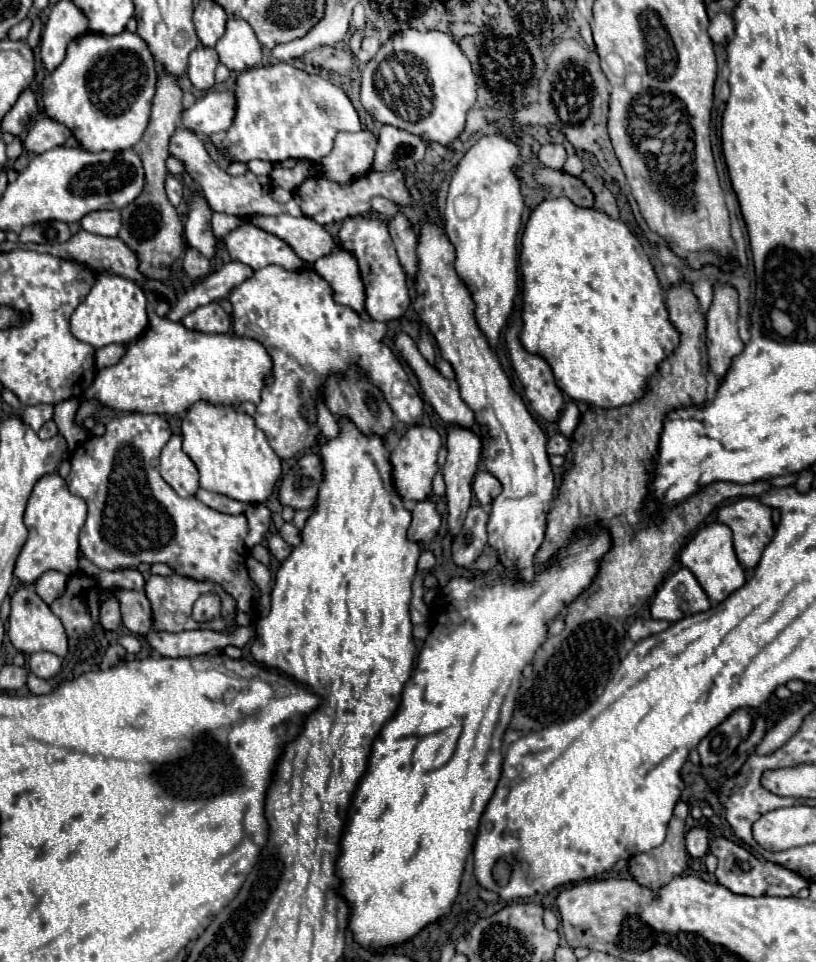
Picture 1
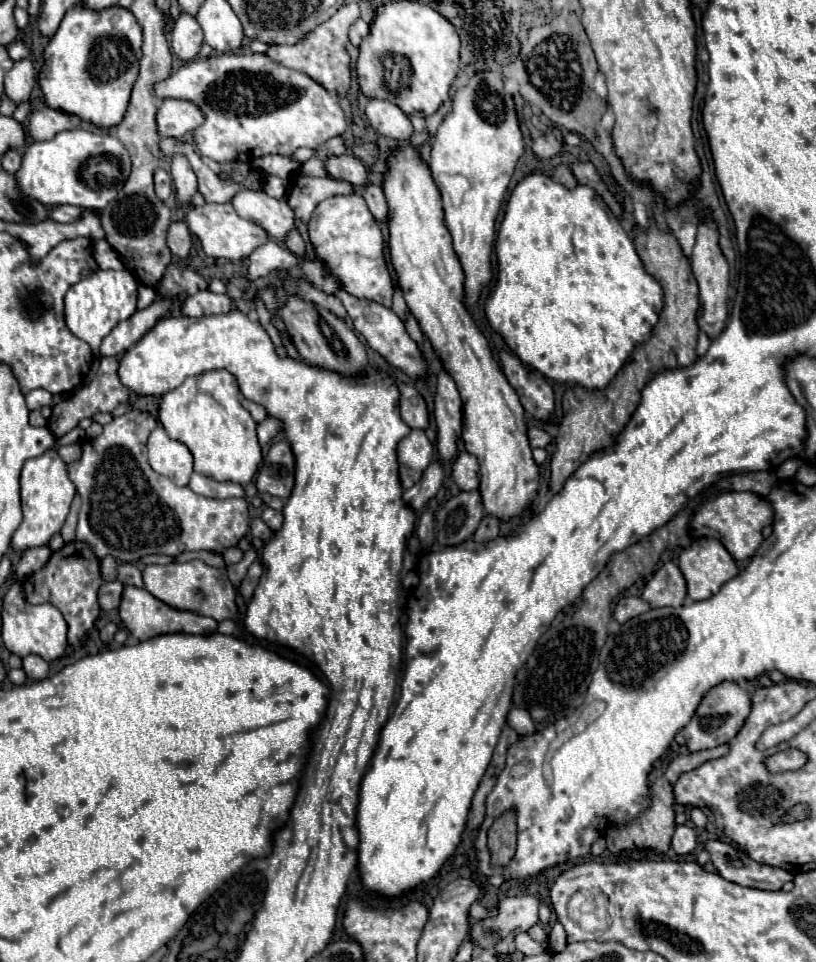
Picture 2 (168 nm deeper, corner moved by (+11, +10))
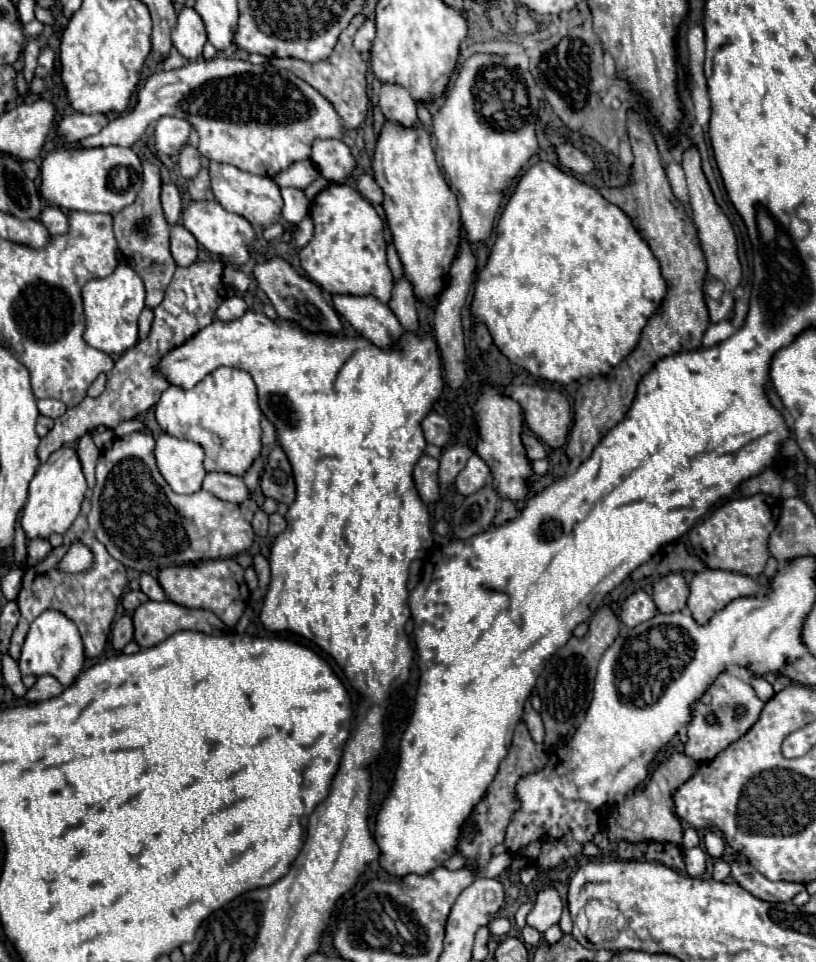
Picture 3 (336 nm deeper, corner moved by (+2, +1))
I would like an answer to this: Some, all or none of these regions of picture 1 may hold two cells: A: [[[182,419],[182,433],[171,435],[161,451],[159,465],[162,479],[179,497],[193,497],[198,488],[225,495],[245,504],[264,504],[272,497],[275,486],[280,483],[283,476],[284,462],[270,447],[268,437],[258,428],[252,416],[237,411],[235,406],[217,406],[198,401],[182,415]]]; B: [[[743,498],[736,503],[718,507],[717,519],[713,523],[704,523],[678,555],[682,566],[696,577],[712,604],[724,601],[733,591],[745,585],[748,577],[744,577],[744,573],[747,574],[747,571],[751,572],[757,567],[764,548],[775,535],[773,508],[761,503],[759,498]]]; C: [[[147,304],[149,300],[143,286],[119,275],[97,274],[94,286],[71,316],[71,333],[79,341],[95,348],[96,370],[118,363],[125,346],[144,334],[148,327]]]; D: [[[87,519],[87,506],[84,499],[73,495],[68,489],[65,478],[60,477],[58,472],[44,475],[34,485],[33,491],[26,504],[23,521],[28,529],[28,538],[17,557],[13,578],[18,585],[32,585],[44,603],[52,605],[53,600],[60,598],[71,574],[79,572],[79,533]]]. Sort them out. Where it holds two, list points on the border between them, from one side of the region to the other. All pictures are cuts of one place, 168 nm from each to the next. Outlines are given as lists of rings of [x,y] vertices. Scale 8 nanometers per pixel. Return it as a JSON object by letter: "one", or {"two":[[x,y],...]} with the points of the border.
{"A":{"two":[[181,433],[181,448],[197,470],[199,487]]},"B":{"two":[[716,520],[723,522],[731,530],[732,546],[737,560],[746,571]]},"C":{"two":[[125,345],[112,343],[95,348]]},"D":{"two":[[68,576],[59,570],[46,570],[34,582],[34,585]]}}

